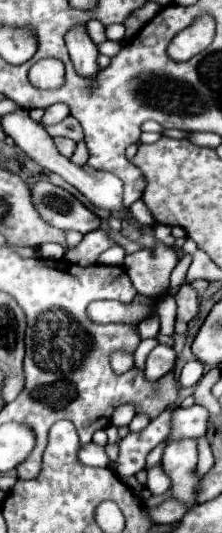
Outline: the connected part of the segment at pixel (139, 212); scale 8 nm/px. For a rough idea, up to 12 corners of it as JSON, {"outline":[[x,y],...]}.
{"outline":[[140,199],[130,205],[130,211],[142,225],[156,223]]}

